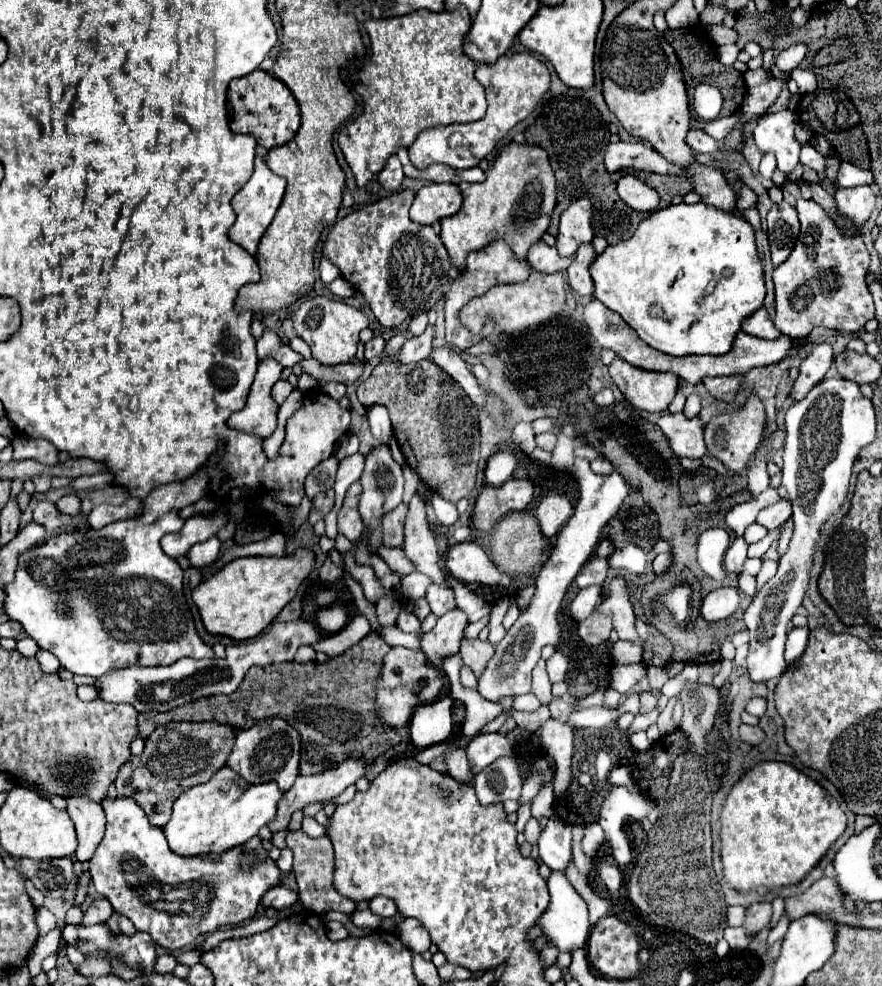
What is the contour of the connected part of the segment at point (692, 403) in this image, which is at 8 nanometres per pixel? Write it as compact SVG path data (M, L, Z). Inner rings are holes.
M699 394L687 396L687 404L685 404L685 408L683 408L683 414L685 414L687 418L693 418L693 416L699 414L699 410L701 410L701 396L699 396Z

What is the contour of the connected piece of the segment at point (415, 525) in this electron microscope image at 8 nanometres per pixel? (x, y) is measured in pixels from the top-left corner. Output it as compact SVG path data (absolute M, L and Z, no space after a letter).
M413 494L411 502L407 504L409 512L405 518L405 542L403 550L411 562L415 562L417 570L427 574L435 584L437 580L445 582L439 566L437 566L437 542L427 522L425 502L419 494Z

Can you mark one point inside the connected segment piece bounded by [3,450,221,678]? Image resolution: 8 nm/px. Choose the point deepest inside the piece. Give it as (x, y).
(102, 599)

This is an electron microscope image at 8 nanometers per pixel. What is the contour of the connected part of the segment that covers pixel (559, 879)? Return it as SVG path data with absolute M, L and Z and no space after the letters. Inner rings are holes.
M551 872L551 878L547 880L549 886L549 894L551 894L551 904L547 908L547 912L541 916L541 920L537 922L543 928L543 934L549 938L549 942L553 942L559 950L569 950L573 952L573 948L577 946L585 946L587 936L591 932L591 924L587 918L587 904L583 902L583 898L577 894L577 890L569 884L565 874L559 872Z

